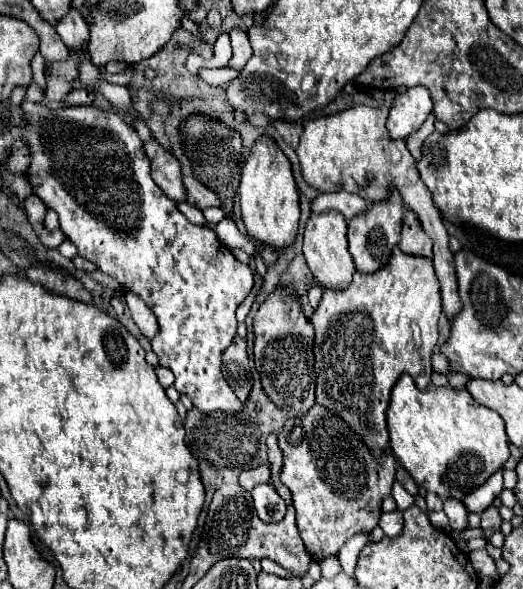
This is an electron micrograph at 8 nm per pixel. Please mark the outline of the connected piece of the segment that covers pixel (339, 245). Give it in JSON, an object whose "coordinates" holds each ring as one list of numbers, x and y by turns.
{"coordinates":[[338,210,312,212,308,224,304,228,304,256,312,270,312,274,320,280,324,288,346,288,352,280,352,272,356,272,352,256,348,252,346,240,346,220]]}

